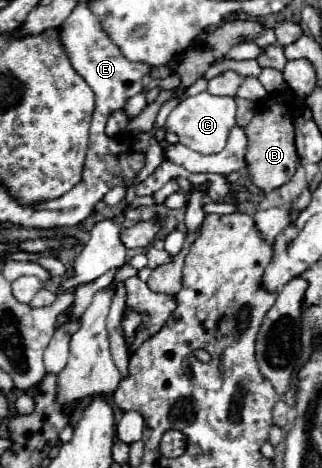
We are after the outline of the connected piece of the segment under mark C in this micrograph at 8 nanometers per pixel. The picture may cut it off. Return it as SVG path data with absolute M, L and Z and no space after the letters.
M207 91L183 99L167 117L167 131L173 131L179 137L179 143L187 145L193 151L211 155L223 151L229 131L235 127L235 99L233 97L219 97Z

